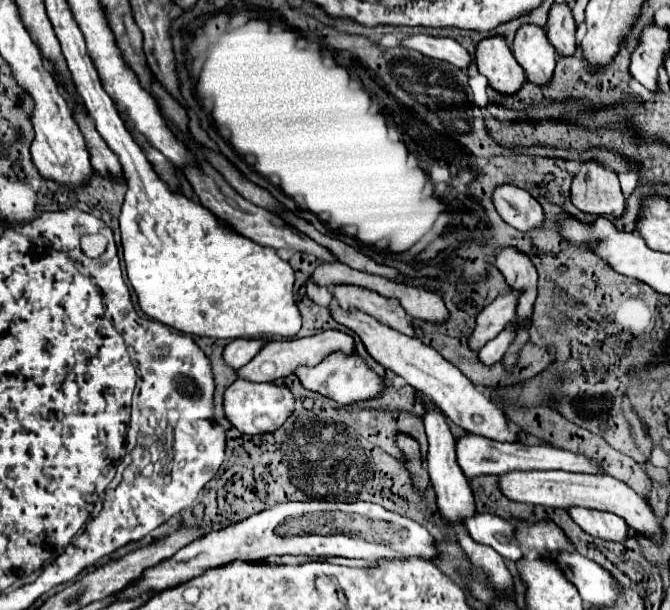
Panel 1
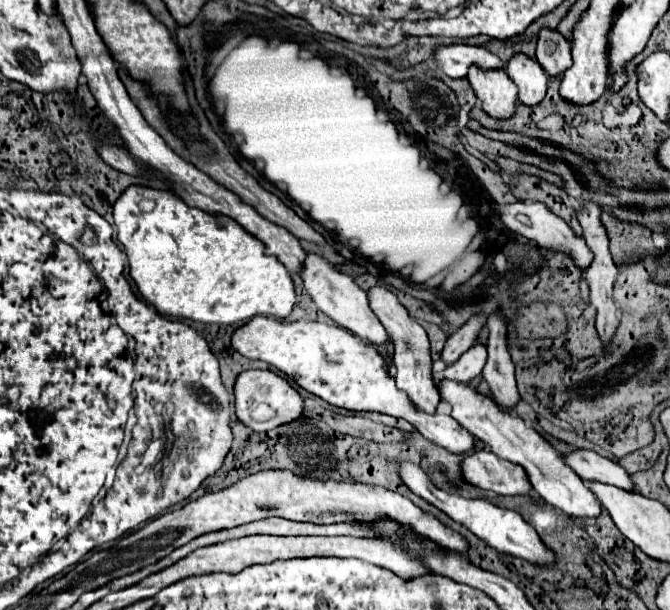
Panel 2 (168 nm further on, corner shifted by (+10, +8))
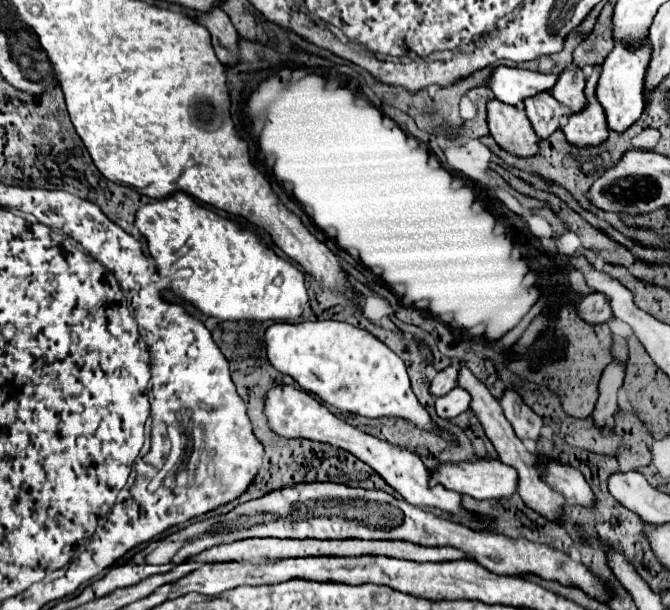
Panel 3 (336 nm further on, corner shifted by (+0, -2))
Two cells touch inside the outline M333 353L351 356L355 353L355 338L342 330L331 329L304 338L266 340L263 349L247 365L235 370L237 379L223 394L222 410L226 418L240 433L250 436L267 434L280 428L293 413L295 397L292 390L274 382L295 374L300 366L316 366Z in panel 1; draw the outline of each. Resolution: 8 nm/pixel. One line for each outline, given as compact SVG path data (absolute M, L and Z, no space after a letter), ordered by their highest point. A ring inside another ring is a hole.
M331 329L304 338L266 340L263 349L257 352L247 365L235 370L235 375L237 375L237 379L249 380L249 382L274 383L290 374L295 374L296 369L299 369L300 366L312 367L320 364L333 353L351 356L352 353L355 353L355 338L342 330Z
M236 379L223 394L222 410L226 418L240 433L255 436L263 435L276 430L293 413L294 392L283 385L271 382L249 382L249 380Z

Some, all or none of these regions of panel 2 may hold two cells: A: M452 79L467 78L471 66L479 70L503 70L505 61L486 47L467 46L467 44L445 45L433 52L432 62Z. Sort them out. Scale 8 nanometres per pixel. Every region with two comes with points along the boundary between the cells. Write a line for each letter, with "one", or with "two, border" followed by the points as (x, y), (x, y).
A: one

